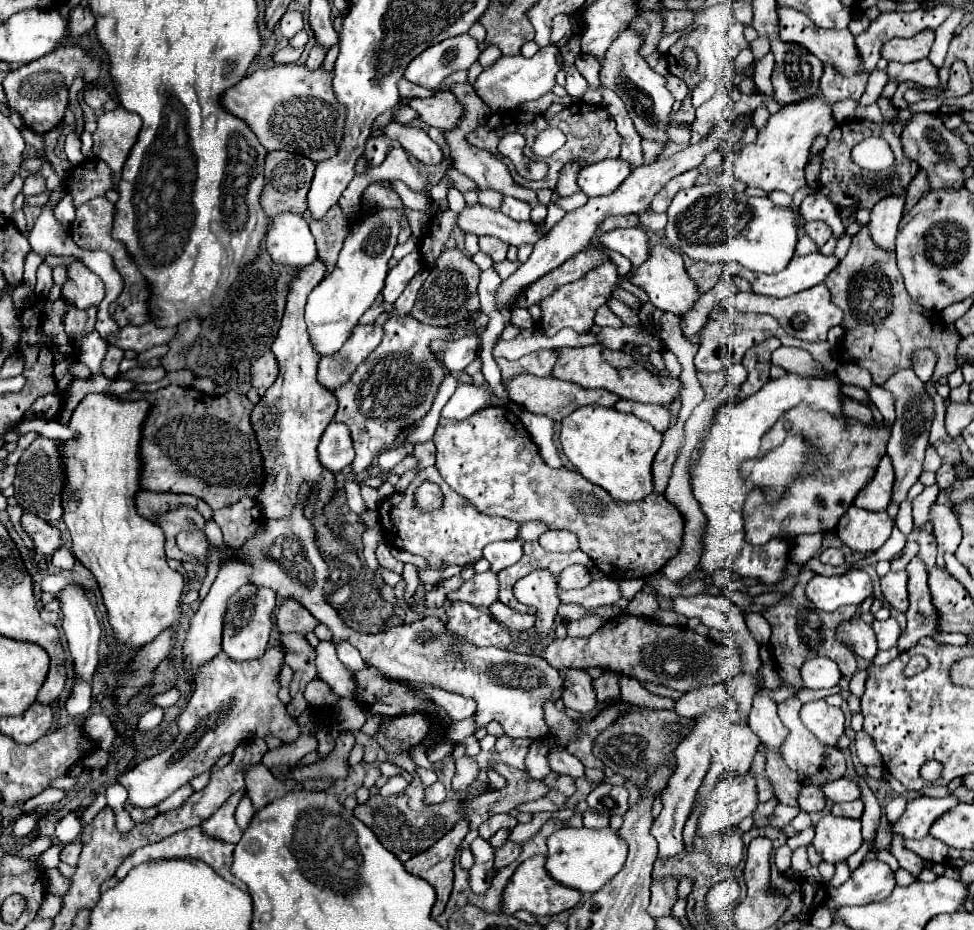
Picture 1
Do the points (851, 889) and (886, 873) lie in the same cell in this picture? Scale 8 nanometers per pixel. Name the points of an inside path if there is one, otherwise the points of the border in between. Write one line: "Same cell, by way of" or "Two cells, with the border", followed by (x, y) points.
Same cell, by way of (867, 889)

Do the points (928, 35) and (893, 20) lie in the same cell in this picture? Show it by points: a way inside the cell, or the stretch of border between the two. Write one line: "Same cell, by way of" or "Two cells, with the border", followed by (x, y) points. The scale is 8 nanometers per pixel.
Two cells, with the border (882, 58), (881, 47), (887, 41), (890, 41), (895, 37), (909, 38), (917, 35), (917, 33), (920, 33), (925, 29), (934, 30)

